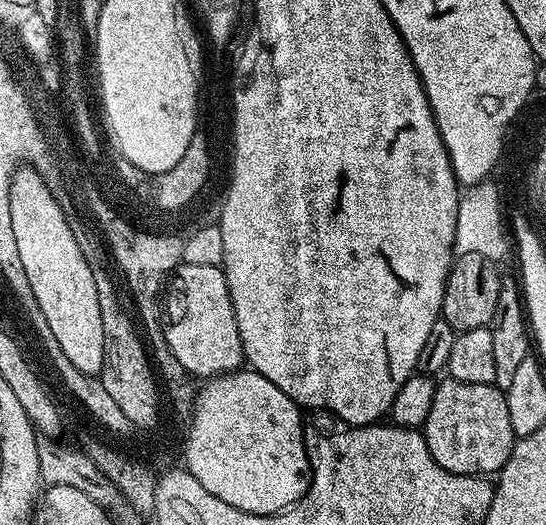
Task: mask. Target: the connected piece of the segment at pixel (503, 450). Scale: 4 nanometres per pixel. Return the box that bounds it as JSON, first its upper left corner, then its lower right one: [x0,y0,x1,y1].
[424,376,516,476]

